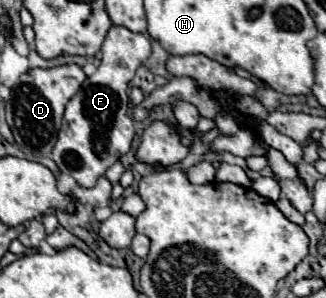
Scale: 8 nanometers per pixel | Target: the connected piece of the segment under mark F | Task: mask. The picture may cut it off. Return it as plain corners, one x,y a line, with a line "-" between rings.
112,25
104,45
102,63
94,75
90,75
82,89
68,101
58,141
52,149
52,159
62,173
72,175
78,185
94,187
96,179
106,173
110,165
126,155
134,141
134,121
128,107
128,83
136,69
150,57
150,41
142,33
132,33
126,27

